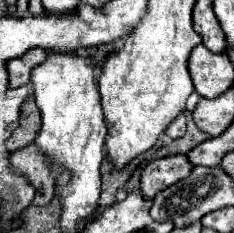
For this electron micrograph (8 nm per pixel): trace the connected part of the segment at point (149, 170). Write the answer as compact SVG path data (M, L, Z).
M166 156L150 162L140 180L140 190L144 200L152 200L160 190L176 184L178 180L186 178L192 170L192 164L186 156Z

